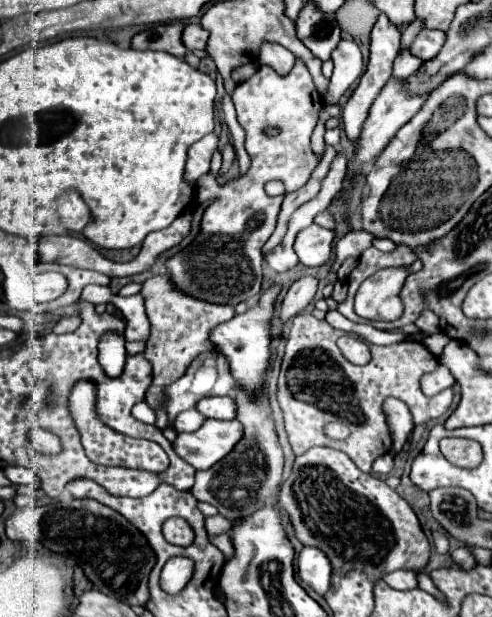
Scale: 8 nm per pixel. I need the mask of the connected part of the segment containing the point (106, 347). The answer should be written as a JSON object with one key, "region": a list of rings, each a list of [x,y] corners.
{"region":[[[106,333],[98,345],[100,349],[100,365],[104,367],[108,377],[120,377],[124,371],[126,361],[126,349],[124,349],[124,337],[116,333]]]}

